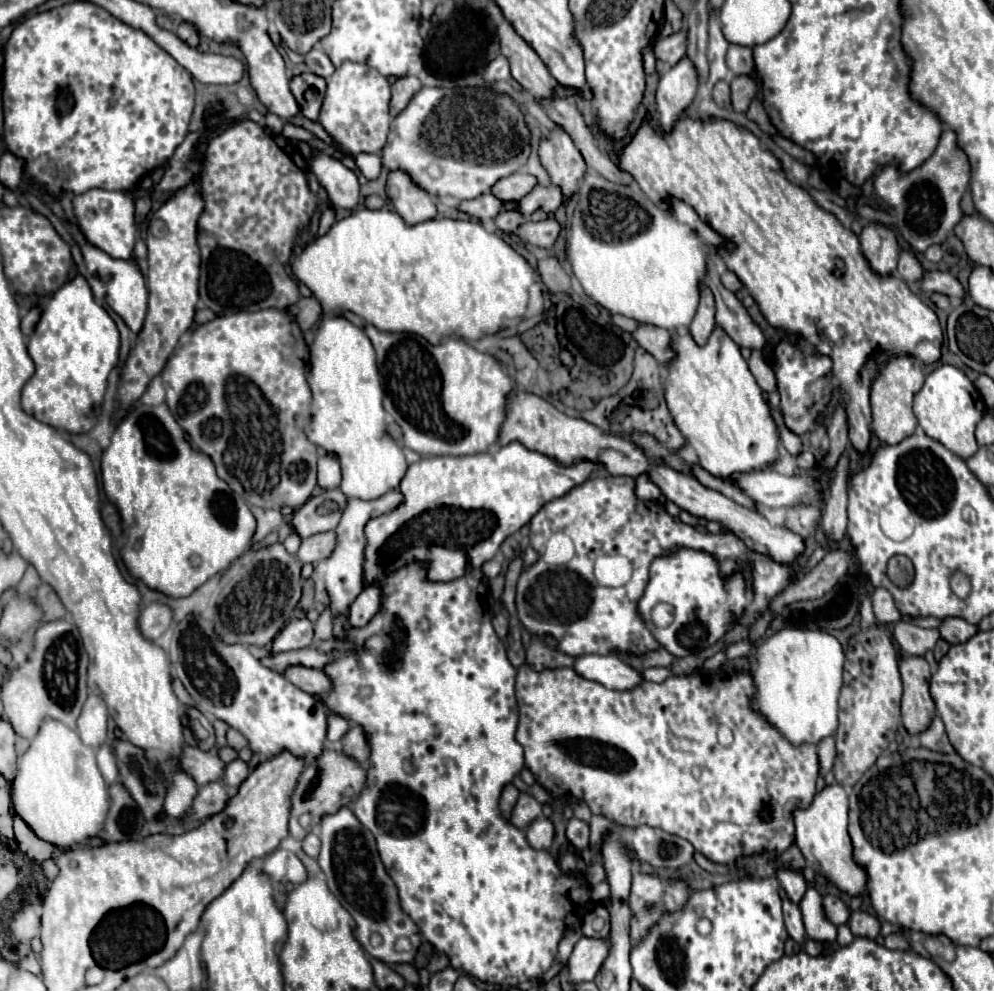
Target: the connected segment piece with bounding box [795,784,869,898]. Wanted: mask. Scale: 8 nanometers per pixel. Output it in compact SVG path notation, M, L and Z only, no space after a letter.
M839 784L825 786L821 792L815 794L813 802L805 810L795 810L795 844L803 852L805 860L813 862L819 872L835 884L839 890L845 890L849 896L867 898L867 872L853 860L853 846L847 832L847 810L849 798L847 792Z

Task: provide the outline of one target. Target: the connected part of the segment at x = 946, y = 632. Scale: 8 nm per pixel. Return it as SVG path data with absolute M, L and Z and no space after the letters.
M943 618L939 632L941 638L945 638L949 644L961 644L967 642L977 632L977 626L965 622L963 618Z

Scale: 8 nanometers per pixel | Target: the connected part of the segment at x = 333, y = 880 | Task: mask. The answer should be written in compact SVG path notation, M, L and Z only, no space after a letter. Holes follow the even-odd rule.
M349 806L341 808L337 814L327 814L321 818L321 854L319 866L327 876L327 886L341 902L341 906L355 920L355 938L357 942L373 956L383 962L411 962L421 944L419 930L415 922L401 910L399 894L395 882L385 872L381 864L375 836L357 820ZM399 938L409 938L413 942L411 952L395 952L395 942Z

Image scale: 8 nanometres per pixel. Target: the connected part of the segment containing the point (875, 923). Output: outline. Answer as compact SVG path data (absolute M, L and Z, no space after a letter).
M851 912L849 916L849 928L853 932L853 936L863 936L863 938L869 938L869 940L875 940L881 926L879 926L879 920L873 916L873 914L867 914L867 912Z

